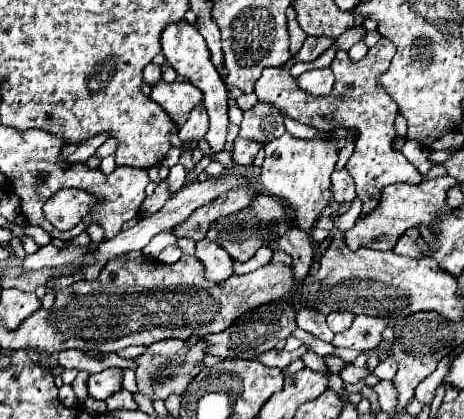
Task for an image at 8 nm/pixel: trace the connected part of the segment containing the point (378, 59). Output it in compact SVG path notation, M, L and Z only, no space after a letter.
M380 37L380 41L374 47L370 47L366 57L360 61L350 61L346 51L338 51L330 65L336 77L334 91L322 99L302 93L302 89L296 85L296 79L290 77L290 73L282 71L280 67L264 69L254 89L259 100L272 103L274 107L282 109L288 117L296 119L298 123L310 125L316 131L346 127L358 133L356 149L348 161L348 173L356 181L356 195L364 201L362 215L376 207L378 193L382 187L392 183L420 183L422 181L422 175L408 163L408 159L402 153L392 149L392 141L396 137L394 117L398 115L398 107L386 93L382 93L382 89L376 83L378 75L382 75L388 69L394 53L396 53L396 47L386 37Z

